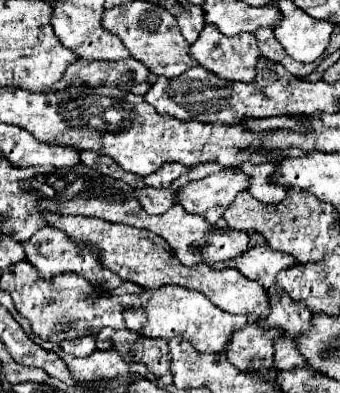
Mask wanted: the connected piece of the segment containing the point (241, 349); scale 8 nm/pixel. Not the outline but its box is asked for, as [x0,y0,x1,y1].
[226,321,278,375]

